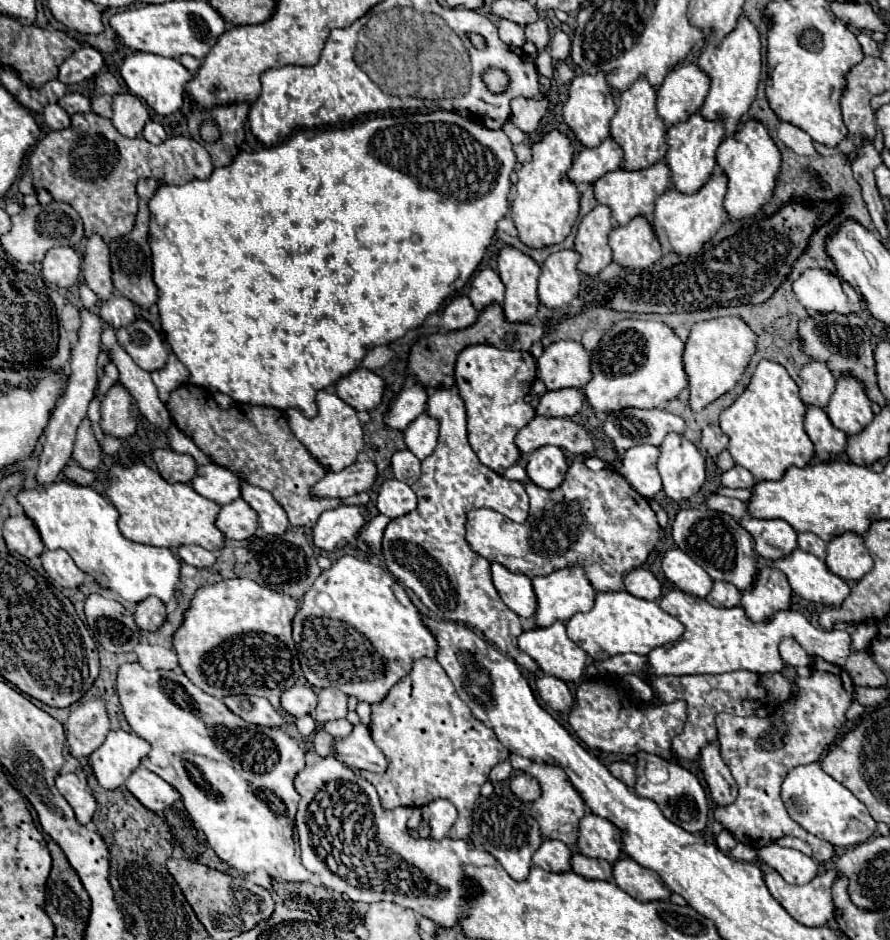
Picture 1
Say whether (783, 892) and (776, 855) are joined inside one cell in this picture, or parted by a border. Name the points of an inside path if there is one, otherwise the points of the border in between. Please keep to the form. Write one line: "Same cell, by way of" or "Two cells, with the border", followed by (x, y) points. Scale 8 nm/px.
Two cells, with the border (767, 869), (777, 871), (787, 883), (793, 885), (805, 885), (805, 883), (812, 881), (820, 872)

